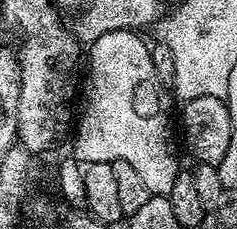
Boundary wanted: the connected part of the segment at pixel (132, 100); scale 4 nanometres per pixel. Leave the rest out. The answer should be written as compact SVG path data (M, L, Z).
M113 31L112 33L104 33L104 37L96 37L96 41L94 43L89 44L88 47L88 59L90 55L90 72L85 72L84 75L84 95L86 91L86 100L81 100L80 103L80 114L77 116L76 119L76 130L73 132L72 140L74 139L74 151L72 151L73 158L77 159L79 163L85 165L88 163L127 163L128 165L132 165L132 169L136 169L137 176L140 177L140 181L144 185L144 189L148 189L150 191L151 195L164 195L164 196L170 196L172 193L172 185L176 185L176 177L178 176L178 172L180 170L180 164L178 164L178 159L176 156L174 156L174 151L172 148L170 148L170 99L171 96L168 94L166 96L166 91L164 88L162 88L162 79L160 76L158 76L158 67L156 64L154 64L154 59L152 56L150 56L150 47L148 44L145 43L144 40L141 39L141 34L139 34L138 31Z

